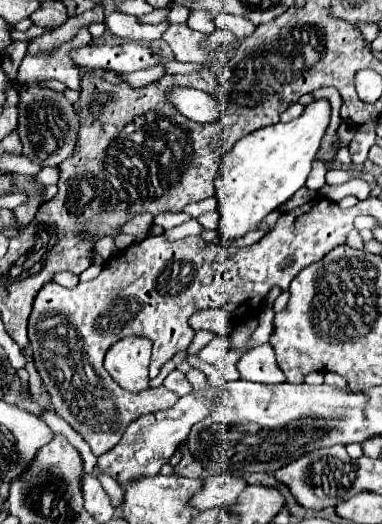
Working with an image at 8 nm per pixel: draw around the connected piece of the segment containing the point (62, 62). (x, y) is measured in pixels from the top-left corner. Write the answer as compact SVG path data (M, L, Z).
M82 28L74 40L42 52L38 56L26 56L18 68L18 82L30 84L30 80L60 80L68 88L80 90L80 68L70 60L70 52L74 48L82 48L92 40L88 28Z

